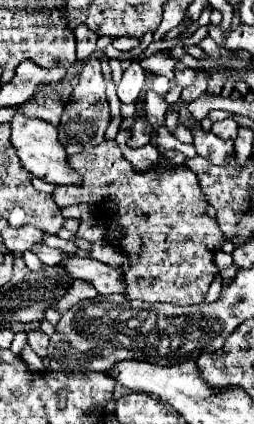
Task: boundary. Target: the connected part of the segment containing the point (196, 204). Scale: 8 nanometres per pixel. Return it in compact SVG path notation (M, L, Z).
M103 141L101 145L87 149L79 155L67 159L69 167L81 175L79 185L61 185L55 187L53 199L59 207L87 203L97 209L97 221L105 227L105 237L111 237L111 231L121 231L119 249L129 257L129 271L125 273L125 297L141 299L147 303L171 303L171 305L193 305L205 301L207 289L213 283L215 273L219 271L213 263L213 251L221 247L223 233L207 215L207 199L199 189L199 181L193 171L185 165L177 169L151 169L137 173L133 165L123 157L117 141Z

